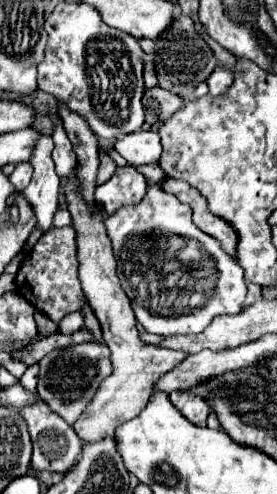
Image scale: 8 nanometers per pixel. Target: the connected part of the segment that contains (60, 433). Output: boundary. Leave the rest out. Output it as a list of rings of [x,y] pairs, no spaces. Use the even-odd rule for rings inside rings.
[[[37,396],[35,404],[27,404],[21,406],[19,416],[25,420],[25,424],[29,426],[29,434],[31,434],[31,442],[33,442],[33,458],[31,458],[31,466],[35,470],[49,470],[49,472],[67,472],[77,456],[79,456],[79,448],[81,448],[81,438],[77,436],[77,432],[73,430],[73,426],[67,426],[65,420],[61,420],[59,416],[55,416],[55,412],[51,412],[47,408],[47,404]]]

